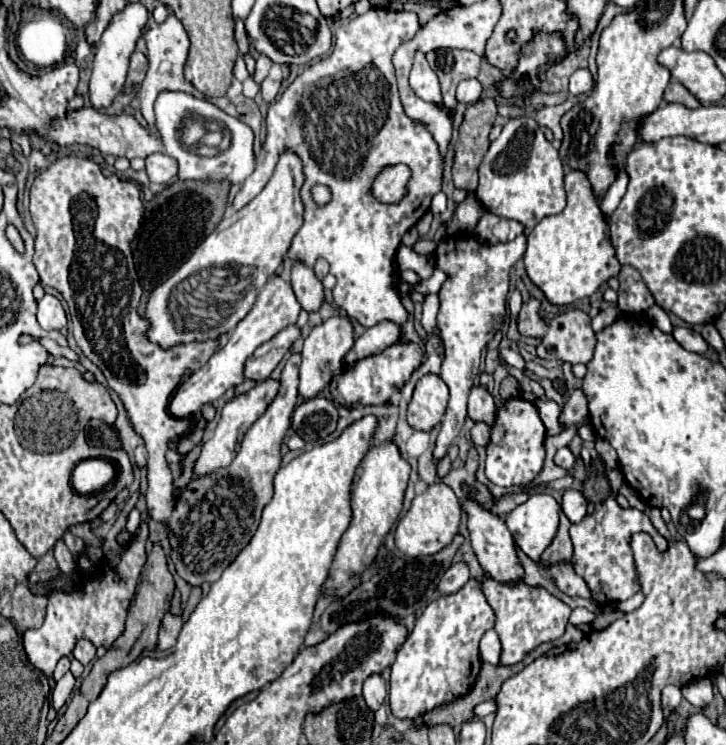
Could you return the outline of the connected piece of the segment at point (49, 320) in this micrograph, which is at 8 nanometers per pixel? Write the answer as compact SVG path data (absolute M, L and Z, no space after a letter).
M44 295L38 301L38 323L42 329L66 327L66 313L62 303L54 295Z

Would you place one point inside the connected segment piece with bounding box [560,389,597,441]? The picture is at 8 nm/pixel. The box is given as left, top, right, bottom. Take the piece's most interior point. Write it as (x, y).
(574, 413)

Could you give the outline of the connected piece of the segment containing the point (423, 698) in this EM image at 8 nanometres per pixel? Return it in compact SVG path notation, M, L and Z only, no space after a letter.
M470 579L460 591L428 603L392 665L392 715L398 719L416 719L466 695L480 673L480 639L494 625L496 615L482 593L478 579Z

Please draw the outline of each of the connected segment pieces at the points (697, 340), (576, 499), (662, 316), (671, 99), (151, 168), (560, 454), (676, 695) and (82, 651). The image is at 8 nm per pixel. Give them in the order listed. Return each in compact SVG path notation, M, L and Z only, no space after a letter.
M674 327L672 337L686 349L694 353L706 353L708 343L702 339L702 335L690 327Z
M568 489L564 491L564 501L562 501L562 509L564 513L568 515L568 519L572 523L580 521L584 515L586 515L586 499L582 495L582 491L574 491L574 489Z
M652 305L652 307L648 309L648 317L650 317L650 321L652 321L660 331L664 331L664 333L670 333L670 331L672 331L670 317L668 317L668 313L666 313L662 307Z
M670 81L670 85L664 91L664 101L668 101L668 103L682 103L688 109L698 109L700 107L700 101L678 81Z
M164 153L146 157L146 173L152 183L168 183L176 175L176 161Z
M562 447L562 449L558 449L556 451L556 457L554 457L554 463L558 465L558 467L564 467L564 469L572 469L574 467L574 455L572 455L572 451L568 449L568 447Z
M668 685L664 687L664 693L662 693L662 707L664 709L676 709L682 701L682 693L680 693L680 687L676 685Z
M82 639L82 641L76 643L72 655L74 655L82 665L88 665L88 663L94 659L94 655L96 655L96 647L94 647L90 641Z

